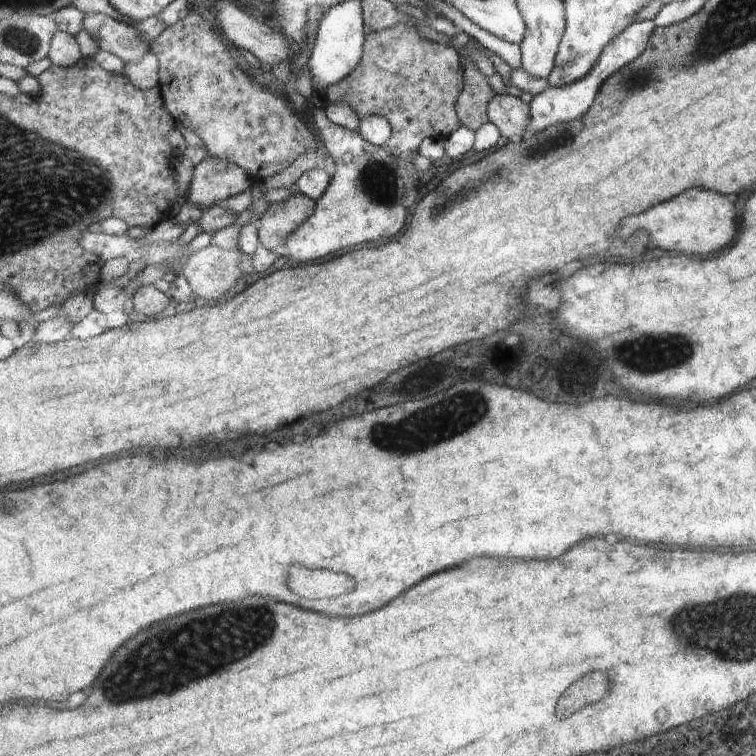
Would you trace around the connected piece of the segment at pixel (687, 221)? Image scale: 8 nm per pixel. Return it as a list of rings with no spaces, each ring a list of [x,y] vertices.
[[[699,188],[685,190],[669,202],[657,204],[639,216],[631,216],[629,222],[647,232],[655,246],[679,254],[707,256],[723,248],[735,236],[735,212],[731,202],[721,194]]]

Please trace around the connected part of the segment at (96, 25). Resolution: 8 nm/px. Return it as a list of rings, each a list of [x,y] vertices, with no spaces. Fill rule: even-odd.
[[[102,14],[86,15],[84,25],[101,50],[109,51],[126,63],[137,63],[152,52],[152,43],[142,37],[139,29],[113,17]]]

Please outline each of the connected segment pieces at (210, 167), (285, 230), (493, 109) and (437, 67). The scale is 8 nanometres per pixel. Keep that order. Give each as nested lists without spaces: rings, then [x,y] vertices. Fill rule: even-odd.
[[[210,156],[196,165],[187,200],[208,209],[253,187],[252,177],[242,166]]]
[[[293,195],[282,203],[272,203],[257,222],[260,234],[260,242],[269,250],[278,252],[287,244],[289,237],[299,228],[308,218],[311,218],[316,211],[316,201],[307,195]]]
[[[496,94],[488,102],[488,115],[490,121],[501,129],[505,138],[517,135],[523,137],[532,119],[529,103],[505,94]]]
[[[401,23],[392,29],[374,33],[366,28],[363,60],[347,78],[328,87],[325,98],[328,102],[347,99],[361,119],[368,114],[385,116],[392,126],[392,135],[387,142],[390,152],[401,163],[413,163],[426,138],[445,141],[462,127],[456,106],[464,89],[464,72],[460,52],[451,45],[422,37],[417,25]]]

